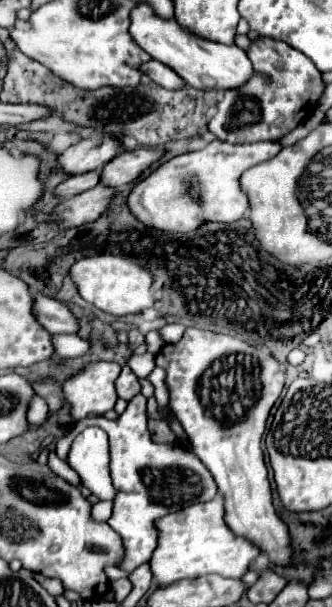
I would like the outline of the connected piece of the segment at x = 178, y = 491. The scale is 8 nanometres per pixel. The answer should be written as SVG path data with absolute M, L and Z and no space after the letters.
M136 394L128 402L128 408L118 420L90 416L76 422L56 444L56 454L62 460L66 460L72 440L88 426L102 428L110 440L110 476L116 496L112 500L114 508L108 524L120 534L124 546L124 556L120 558L118 568L132 572L140 564L148 562L156 548L158 532L154 530L154 520L192 504L210 502L216 496L216 482L210 470L188 448L180 444L152 442L150 434L146 432L146 398L142 394Z

